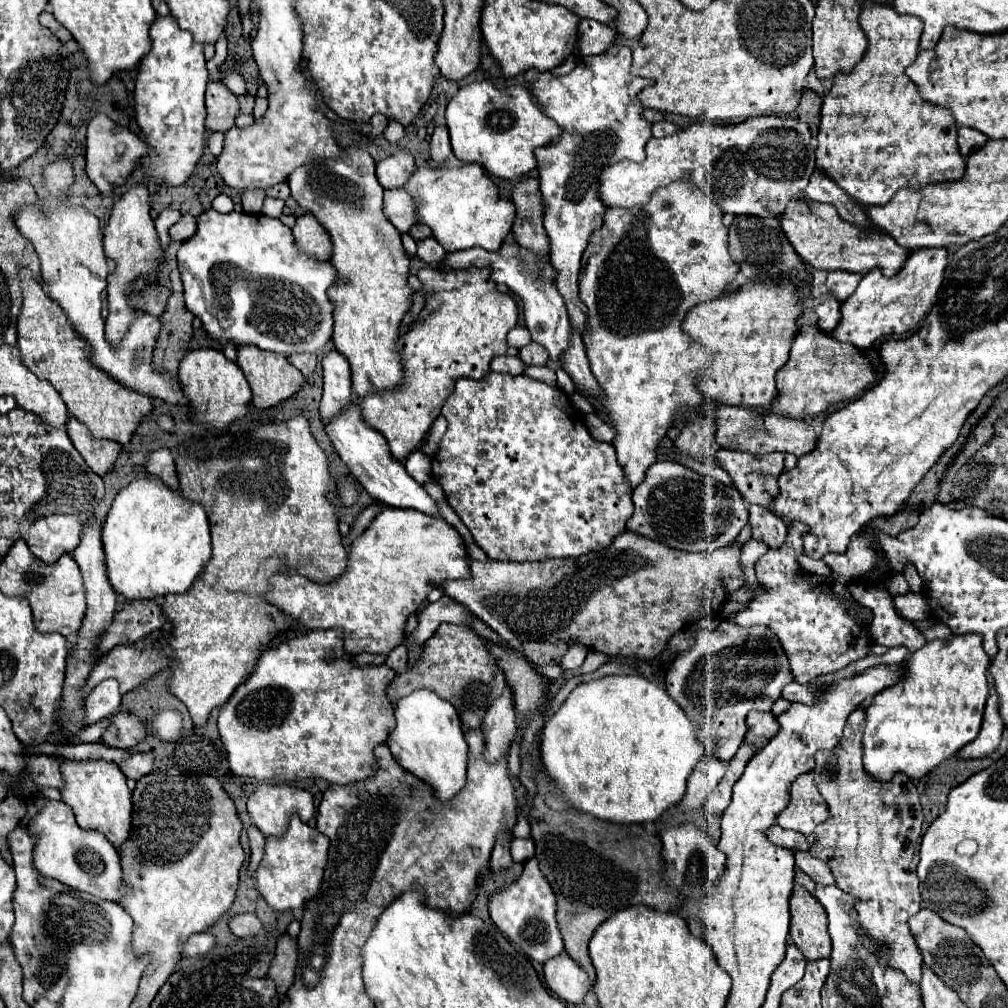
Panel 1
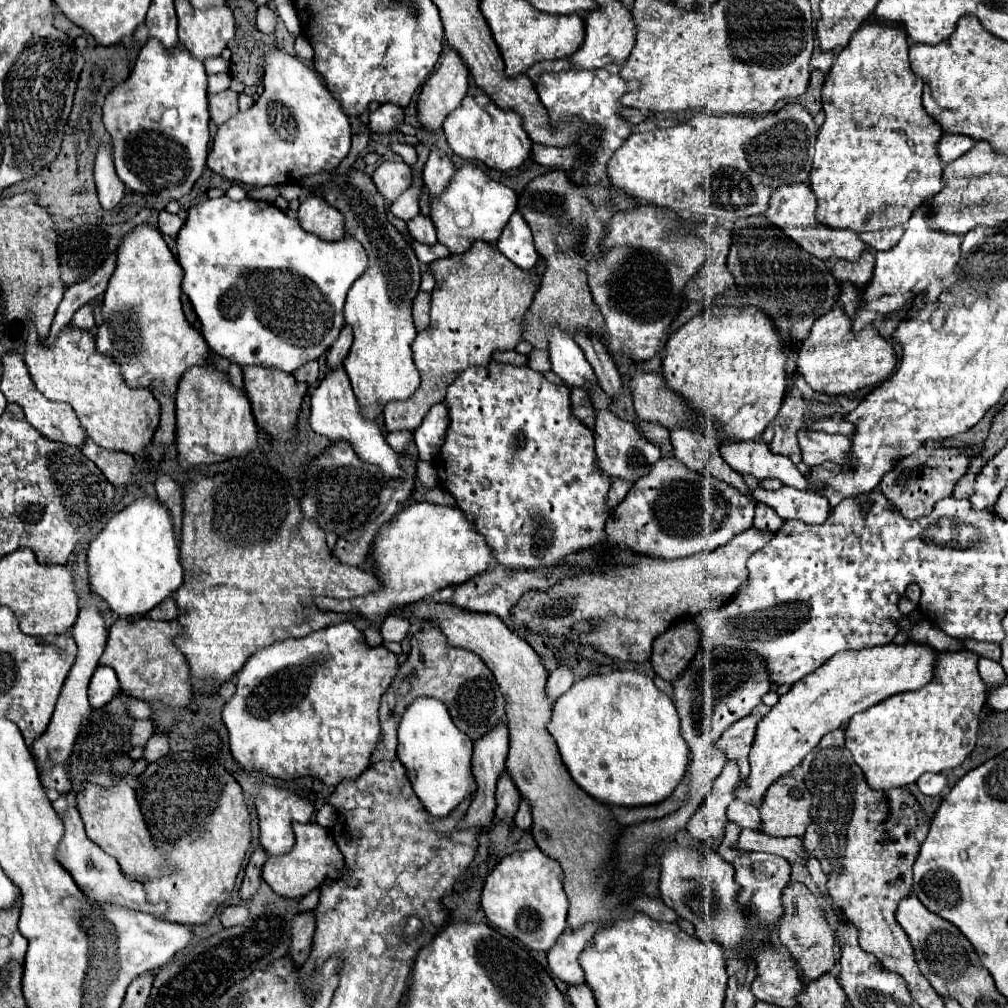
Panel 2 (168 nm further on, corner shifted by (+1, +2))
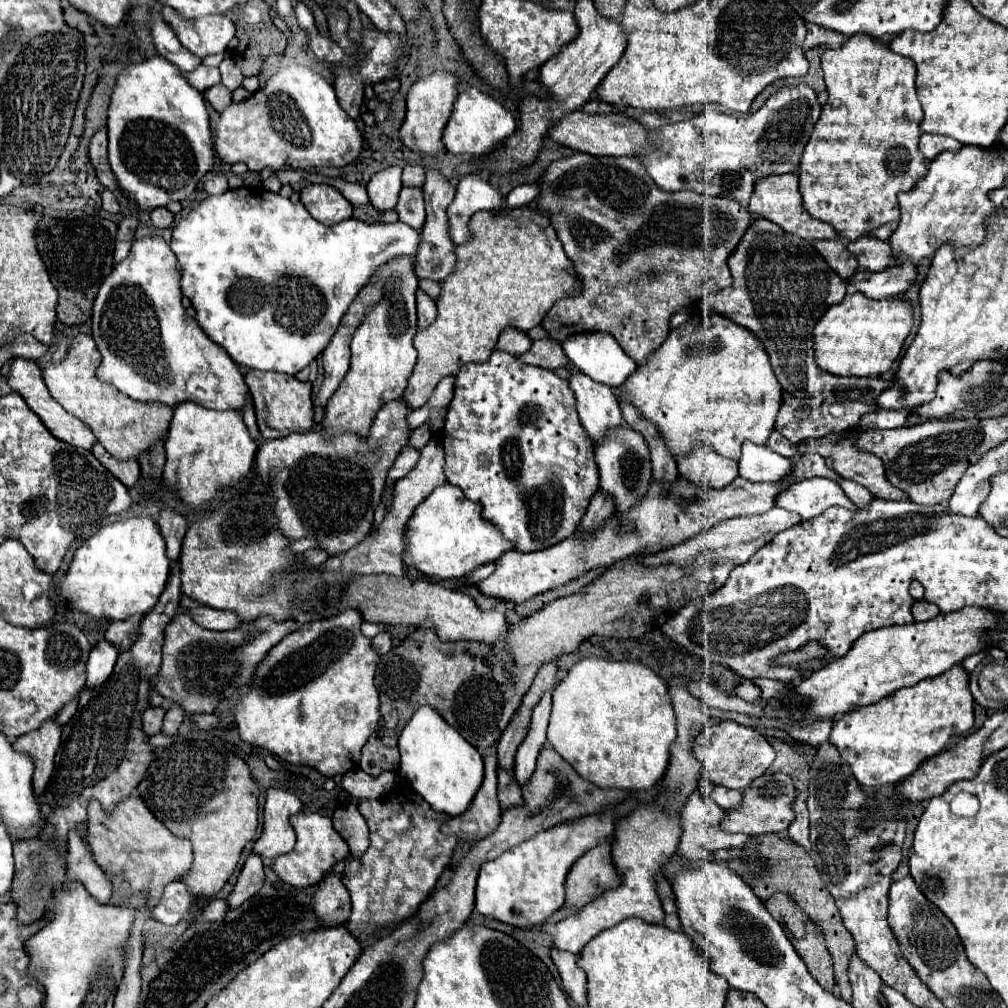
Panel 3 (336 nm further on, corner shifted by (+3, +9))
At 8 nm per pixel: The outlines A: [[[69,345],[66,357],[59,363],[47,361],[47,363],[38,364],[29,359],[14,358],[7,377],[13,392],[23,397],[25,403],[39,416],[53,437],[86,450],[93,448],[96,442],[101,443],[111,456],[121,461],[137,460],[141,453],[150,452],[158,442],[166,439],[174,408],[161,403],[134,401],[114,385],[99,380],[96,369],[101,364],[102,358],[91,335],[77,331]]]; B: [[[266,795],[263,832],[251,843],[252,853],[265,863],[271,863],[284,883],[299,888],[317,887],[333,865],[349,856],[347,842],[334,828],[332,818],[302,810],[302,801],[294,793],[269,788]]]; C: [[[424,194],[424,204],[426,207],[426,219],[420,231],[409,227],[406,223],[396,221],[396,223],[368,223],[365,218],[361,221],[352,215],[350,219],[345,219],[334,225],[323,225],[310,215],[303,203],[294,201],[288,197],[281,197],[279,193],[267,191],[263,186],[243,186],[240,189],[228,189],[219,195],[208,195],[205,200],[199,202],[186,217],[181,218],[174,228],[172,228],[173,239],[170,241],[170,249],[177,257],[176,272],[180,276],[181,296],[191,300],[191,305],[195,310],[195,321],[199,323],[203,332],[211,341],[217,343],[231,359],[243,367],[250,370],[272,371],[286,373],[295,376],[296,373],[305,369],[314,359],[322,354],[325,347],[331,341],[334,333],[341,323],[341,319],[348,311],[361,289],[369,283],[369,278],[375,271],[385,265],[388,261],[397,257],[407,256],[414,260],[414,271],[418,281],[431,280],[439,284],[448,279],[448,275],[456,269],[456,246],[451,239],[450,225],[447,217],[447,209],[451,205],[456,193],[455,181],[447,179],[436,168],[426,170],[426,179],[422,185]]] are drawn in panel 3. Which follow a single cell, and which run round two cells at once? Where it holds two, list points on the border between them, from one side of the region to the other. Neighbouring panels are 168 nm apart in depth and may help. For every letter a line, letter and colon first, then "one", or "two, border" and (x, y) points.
A: two, border (40, 364), (42, 378), (49, 393), (66, 410), (82, 420), (90, 428), (97, 441)
B: two, border (302, 810), (288, 819), (295, 833), (294, 845), (288, 852), (280, 854), (270, 862)
C: two, border (420, 231), (417, 254), (413, 259)

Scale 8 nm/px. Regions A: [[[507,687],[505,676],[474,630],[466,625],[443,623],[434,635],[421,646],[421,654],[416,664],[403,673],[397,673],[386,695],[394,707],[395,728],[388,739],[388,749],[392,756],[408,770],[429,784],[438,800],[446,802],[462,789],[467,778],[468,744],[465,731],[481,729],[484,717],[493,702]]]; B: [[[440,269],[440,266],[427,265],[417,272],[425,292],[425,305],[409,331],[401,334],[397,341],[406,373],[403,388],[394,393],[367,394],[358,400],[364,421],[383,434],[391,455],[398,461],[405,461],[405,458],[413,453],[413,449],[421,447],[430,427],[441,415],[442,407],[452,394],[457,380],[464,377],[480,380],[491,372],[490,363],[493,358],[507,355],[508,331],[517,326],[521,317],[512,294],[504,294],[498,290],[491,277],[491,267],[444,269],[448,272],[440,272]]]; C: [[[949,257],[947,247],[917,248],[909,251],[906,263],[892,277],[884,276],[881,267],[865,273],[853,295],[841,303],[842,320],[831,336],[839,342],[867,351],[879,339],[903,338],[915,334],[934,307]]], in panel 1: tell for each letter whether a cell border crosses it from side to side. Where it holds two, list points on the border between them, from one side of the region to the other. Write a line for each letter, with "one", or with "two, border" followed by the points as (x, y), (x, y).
A: two, border (395, 707), (401, 697), (414, 689), (430, 689), (453, 707), (464, 731)
B: one
C: one

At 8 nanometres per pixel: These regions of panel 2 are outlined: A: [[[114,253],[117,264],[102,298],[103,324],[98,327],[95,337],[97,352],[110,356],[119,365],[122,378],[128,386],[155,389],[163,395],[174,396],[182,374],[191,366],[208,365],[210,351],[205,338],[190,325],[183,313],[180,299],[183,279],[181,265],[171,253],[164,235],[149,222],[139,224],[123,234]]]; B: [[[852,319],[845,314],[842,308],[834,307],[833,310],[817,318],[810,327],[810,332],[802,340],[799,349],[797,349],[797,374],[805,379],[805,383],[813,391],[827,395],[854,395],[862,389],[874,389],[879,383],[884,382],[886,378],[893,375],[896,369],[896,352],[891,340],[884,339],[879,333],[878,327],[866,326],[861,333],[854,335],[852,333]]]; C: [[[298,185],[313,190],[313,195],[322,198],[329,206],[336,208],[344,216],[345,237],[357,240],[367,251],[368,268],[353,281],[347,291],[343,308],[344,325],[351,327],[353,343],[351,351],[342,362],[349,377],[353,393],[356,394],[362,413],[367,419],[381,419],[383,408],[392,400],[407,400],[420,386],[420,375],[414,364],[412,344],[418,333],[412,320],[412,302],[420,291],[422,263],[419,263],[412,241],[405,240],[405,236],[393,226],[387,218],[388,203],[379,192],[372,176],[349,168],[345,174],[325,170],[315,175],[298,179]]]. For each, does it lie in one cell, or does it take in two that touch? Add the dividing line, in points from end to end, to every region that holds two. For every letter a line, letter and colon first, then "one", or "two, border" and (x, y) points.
A: one
B: one
C: one

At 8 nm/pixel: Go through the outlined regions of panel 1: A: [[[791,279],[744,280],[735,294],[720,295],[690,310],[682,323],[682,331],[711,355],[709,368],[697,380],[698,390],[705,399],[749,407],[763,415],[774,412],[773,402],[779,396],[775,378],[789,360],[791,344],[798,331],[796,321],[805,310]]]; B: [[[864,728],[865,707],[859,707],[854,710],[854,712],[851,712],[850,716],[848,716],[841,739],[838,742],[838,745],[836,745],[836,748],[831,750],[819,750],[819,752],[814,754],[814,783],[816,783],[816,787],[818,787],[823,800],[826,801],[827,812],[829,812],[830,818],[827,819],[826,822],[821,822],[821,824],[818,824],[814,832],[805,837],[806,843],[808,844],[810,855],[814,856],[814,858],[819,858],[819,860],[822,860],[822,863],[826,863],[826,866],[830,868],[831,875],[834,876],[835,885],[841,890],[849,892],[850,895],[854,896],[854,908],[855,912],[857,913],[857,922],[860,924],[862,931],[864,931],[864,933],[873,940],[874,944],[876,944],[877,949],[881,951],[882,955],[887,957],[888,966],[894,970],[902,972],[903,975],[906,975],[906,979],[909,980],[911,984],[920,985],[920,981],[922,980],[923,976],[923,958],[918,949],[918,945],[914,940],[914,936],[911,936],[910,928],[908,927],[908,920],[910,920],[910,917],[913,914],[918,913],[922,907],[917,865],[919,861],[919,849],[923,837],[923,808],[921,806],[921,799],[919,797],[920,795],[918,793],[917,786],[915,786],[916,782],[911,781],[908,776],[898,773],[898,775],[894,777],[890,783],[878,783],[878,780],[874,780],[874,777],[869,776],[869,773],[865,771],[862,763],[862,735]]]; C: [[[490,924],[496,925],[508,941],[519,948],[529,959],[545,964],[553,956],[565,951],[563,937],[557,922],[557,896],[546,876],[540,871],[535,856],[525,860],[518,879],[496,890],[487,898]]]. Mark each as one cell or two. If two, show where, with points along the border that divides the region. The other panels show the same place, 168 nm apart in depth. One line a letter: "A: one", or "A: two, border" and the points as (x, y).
A: one
B: one
C: one

